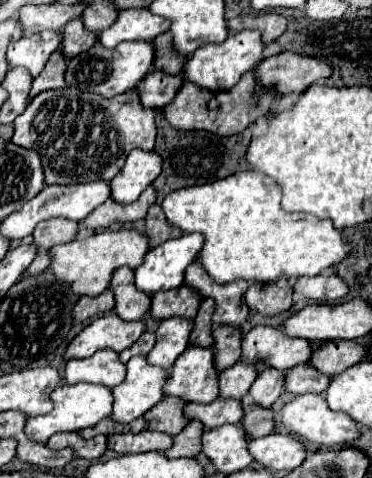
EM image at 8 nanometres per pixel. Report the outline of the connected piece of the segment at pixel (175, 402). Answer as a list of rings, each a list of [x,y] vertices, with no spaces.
[[[164,397],[156,407],[152,407],[144,417],[148,421],[148,429],[178,435],[184,425],[190,423],[190,419],[184,419],[184,399],[176,397]]]

